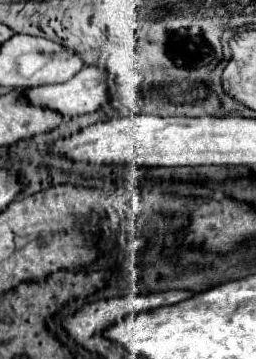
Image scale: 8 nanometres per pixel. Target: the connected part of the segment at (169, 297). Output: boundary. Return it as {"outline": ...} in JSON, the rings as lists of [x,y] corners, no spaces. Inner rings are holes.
{"outline":[[[166,291],[166,293],[162,293],[162,305],[170,305],[176,301],[188,299],[190,295],[194,295],[194,293],[192,291]]]}

